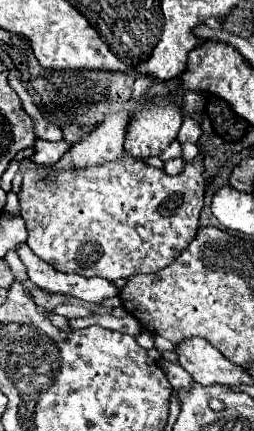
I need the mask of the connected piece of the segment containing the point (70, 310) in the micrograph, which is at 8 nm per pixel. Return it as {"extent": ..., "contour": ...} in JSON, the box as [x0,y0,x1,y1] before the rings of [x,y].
{"extent":[54,304,92,318],"contour":[[[76,304],[56,306],[54,312],[60,314],[60,316],[66,316],[66,318],[86,318],[86,316],[92,314],[92,310],[88,310],[88,308],[84,308],[84,306],[76,306]]]}

